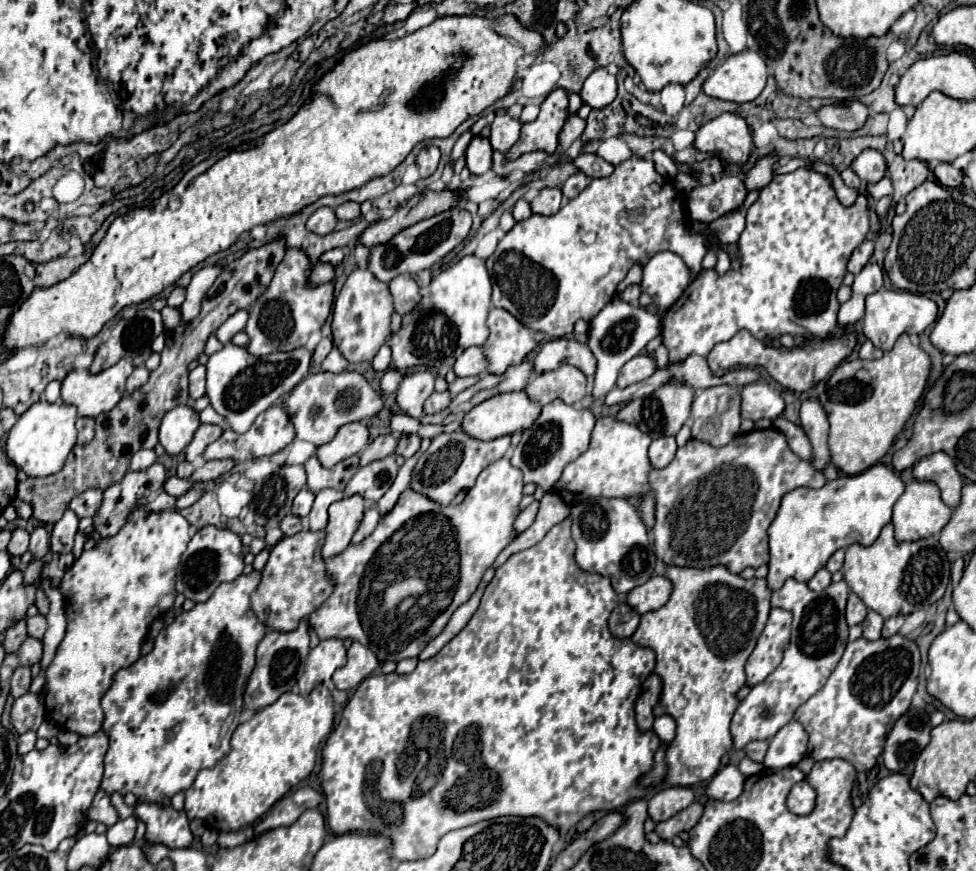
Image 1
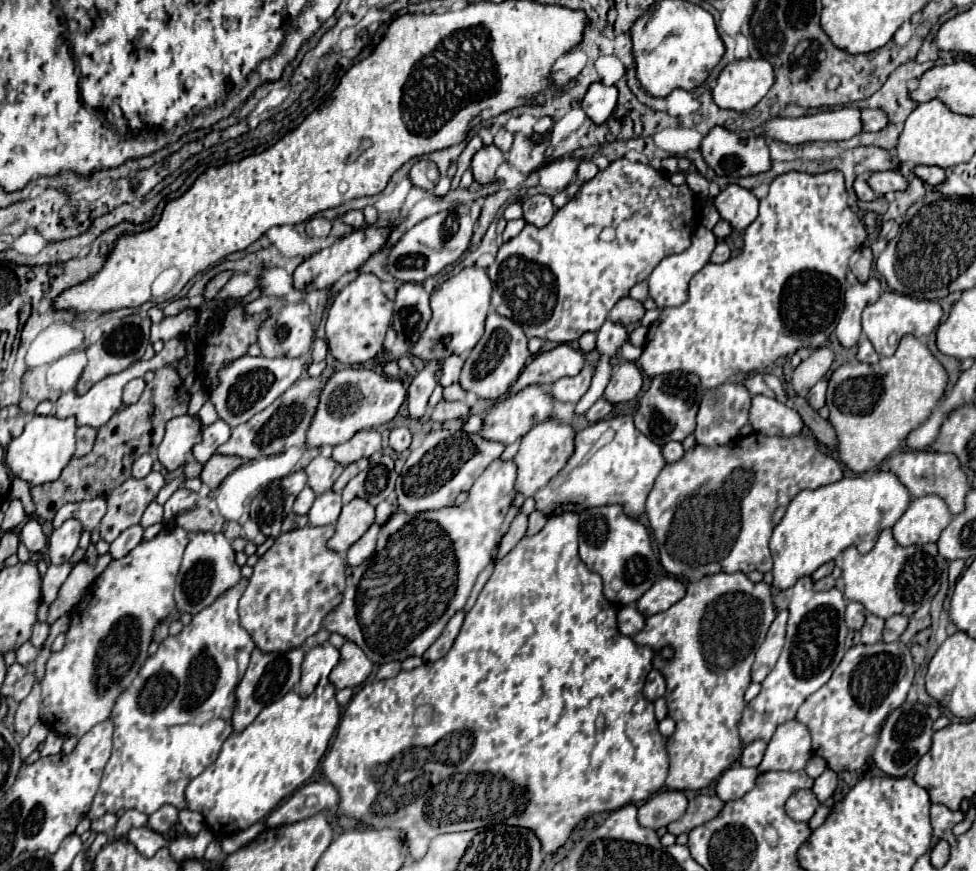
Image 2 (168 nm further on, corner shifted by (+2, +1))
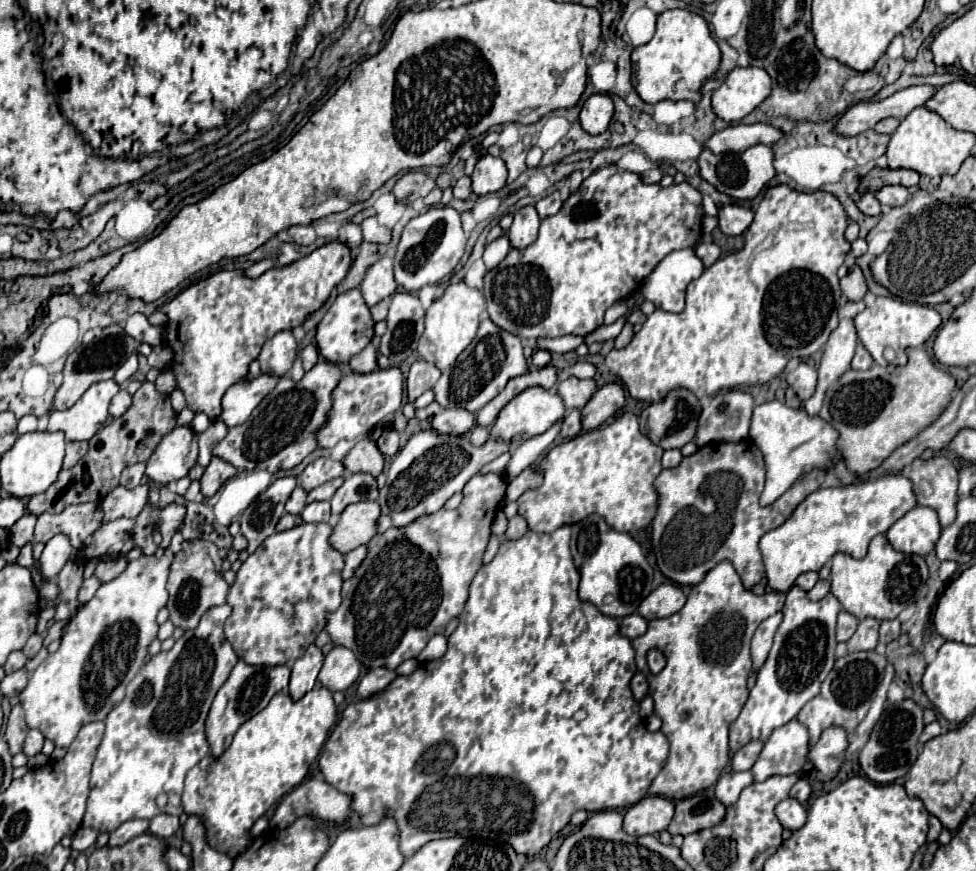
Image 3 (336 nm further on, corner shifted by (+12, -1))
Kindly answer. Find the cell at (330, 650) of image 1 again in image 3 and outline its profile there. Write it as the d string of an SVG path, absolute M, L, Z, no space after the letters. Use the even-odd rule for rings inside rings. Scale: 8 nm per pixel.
M314 644L308 646L308 652L294 662L292 676L290 676L290 696L292 696L292 700L300 700L308 690L314 688L316 676L322 668L322 662L324 662L324 654Z

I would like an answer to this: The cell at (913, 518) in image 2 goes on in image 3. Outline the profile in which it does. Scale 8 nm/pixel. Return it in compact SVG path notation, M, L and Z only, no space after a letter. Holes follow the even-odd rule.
M916 506L906 512L888 532L886 538L898 552L926 556L934 550L936 540L940 538L940 522L932 508Z

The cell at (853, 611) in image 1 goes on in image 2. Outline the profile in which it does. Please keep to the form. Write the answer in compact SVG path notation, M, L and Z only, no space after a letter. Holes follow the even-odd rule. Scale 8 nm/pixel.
M850 602L846 608L846 626L850 630L860 630L866 620L866 610L860 602Z

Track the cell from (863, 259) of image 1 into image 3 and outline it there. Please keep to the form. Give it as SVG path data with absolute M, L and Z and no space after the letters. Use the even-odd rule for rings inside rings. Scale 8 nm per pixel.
M858 266L850 268L848 276L844 276L840 280L840 286L842 286L842 294L852 300L852 302L858 302L864 298L864 294L868 292L868 286L866 286L866 278L862 274L862 270Z

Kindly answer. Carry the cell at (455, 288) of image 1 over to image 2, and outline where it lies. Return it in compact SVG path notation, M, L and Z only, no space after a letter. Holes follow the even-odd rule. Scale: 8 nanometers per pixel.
M478 266L462 268L458 274L444 280L440 286L434 288L430 296L432 318L426 330L422 332L420 340L412 344L410 354L426 362L430 360L444 362L450 354L460 354L466 358L484 334L484 320L490 310L490 294L492 294L492 286L488 274L484 268Z

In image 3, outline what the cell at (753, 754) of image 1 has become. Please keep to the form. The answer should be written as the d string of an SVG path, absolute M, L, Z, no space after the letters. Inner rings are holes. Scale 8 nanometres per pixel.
M754 740L750 744L746 744L744 748L740 748L734 756L732 756L732 770L740 772L740 770L750 770L754 766L754 762L758 760L758 754L762 752L764 742Z

